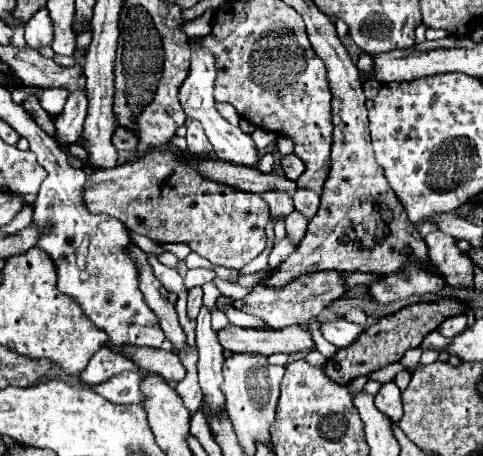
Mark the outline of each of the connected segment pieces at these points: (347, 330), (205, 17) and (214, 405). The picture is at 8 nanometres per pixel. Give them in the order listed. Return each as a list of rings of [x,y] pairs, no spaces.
[[[344,318],[338,320],[320,320],[320,332],[322,336],[334,344],[336,348],[346,348],[348,344],[352,344],[352,340],[356,340],[356,336],[362,332],[364,328],[358,324],[352,324]]]
[[[206,10],[200,18],[192,20],[192,22],[186,22],[182,24],[182,30],[188,34],[188,36],[206,36],[212,28],[212,16],[214,16],[214,10]]]
[[[202,306],[196,318],[196,344],[200,352],[198,378],[200,378],[200,388],[204,392],[206,410],[212,410],[212,412],[222,410],[224,394],[220,392],[220,380],[222,380],[224,350],[220,348],[216,340],[216,332],[210,326],[210,310],[206,306]]]

